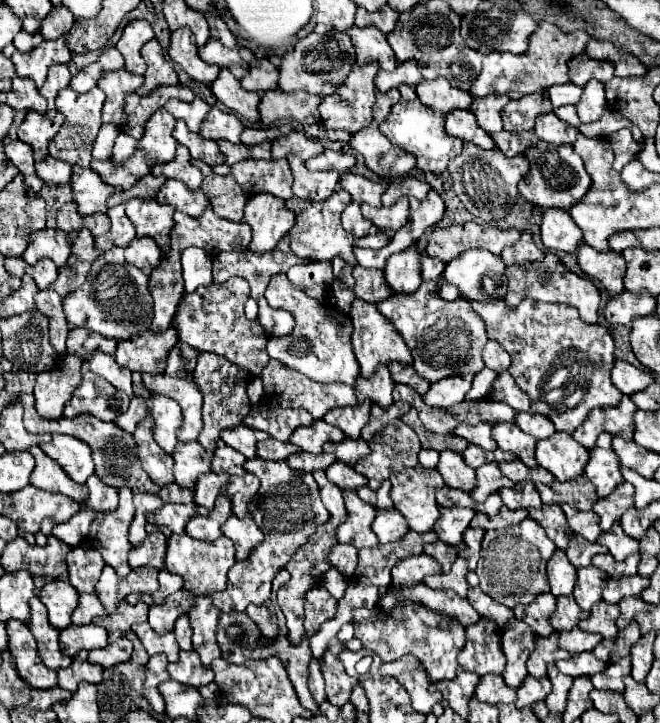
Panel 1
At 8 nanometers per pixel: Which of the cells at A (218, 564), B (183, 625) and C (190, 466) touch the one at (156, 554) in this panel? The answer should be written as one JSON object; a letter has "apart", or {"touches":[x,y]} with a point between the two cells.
{"A":{"touches":[165,553]},"B":"apart","C":"apart"}

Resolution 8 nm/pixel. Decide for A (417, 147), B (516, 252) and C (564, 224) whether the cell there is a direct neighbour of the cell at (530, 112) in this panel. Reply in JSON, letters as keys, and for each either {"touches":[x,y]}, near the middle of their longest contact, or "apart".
{"A":"apart","B":"apart","C":"apart"}

